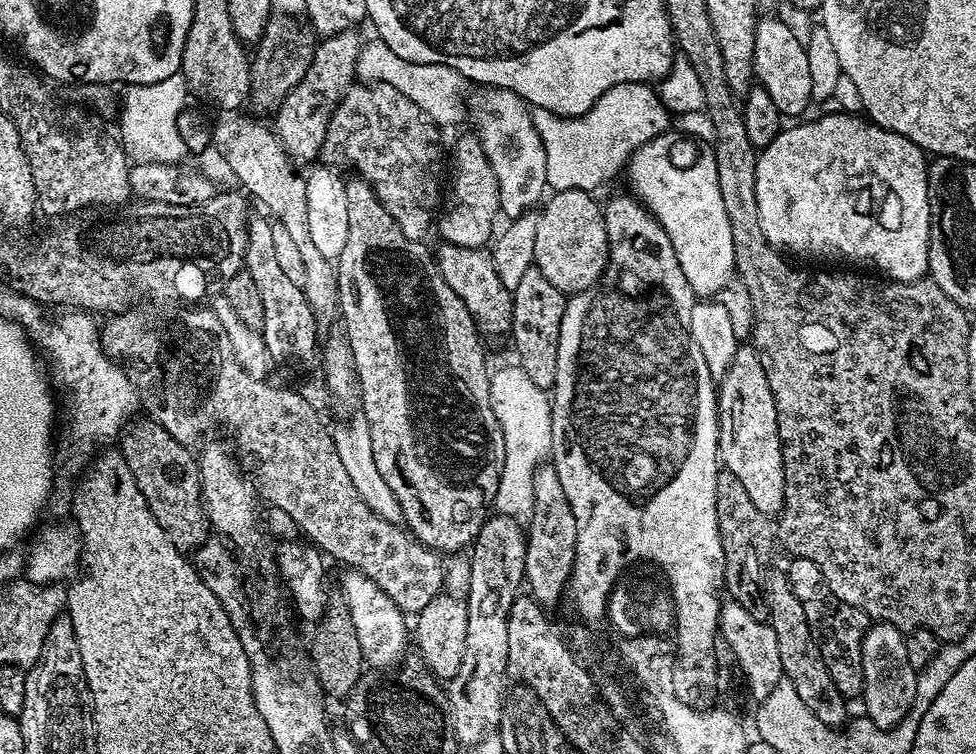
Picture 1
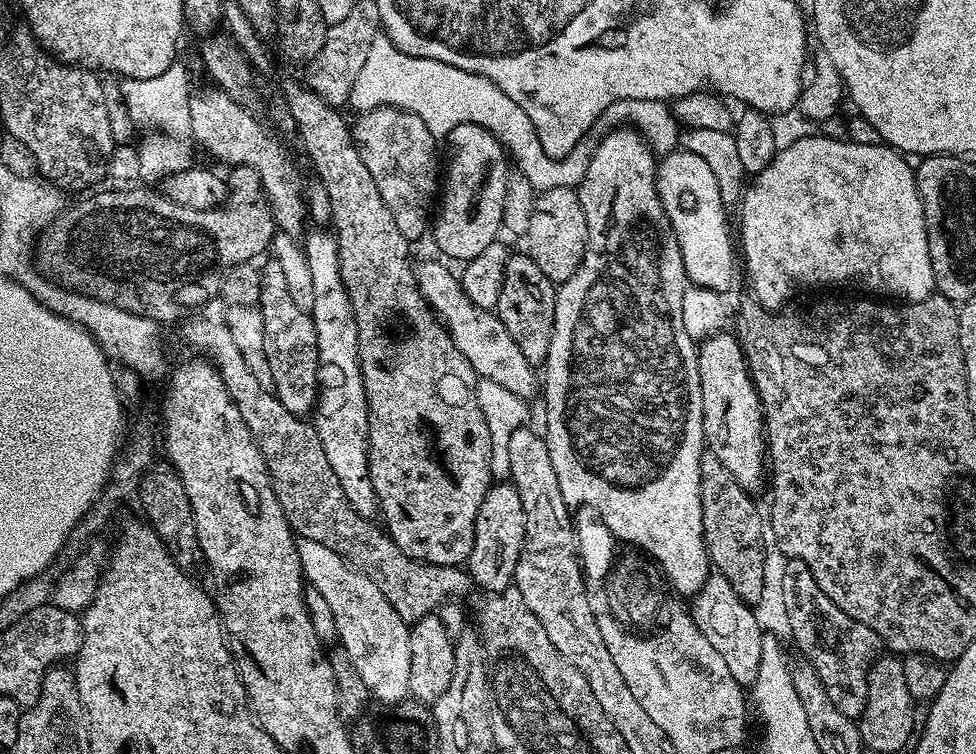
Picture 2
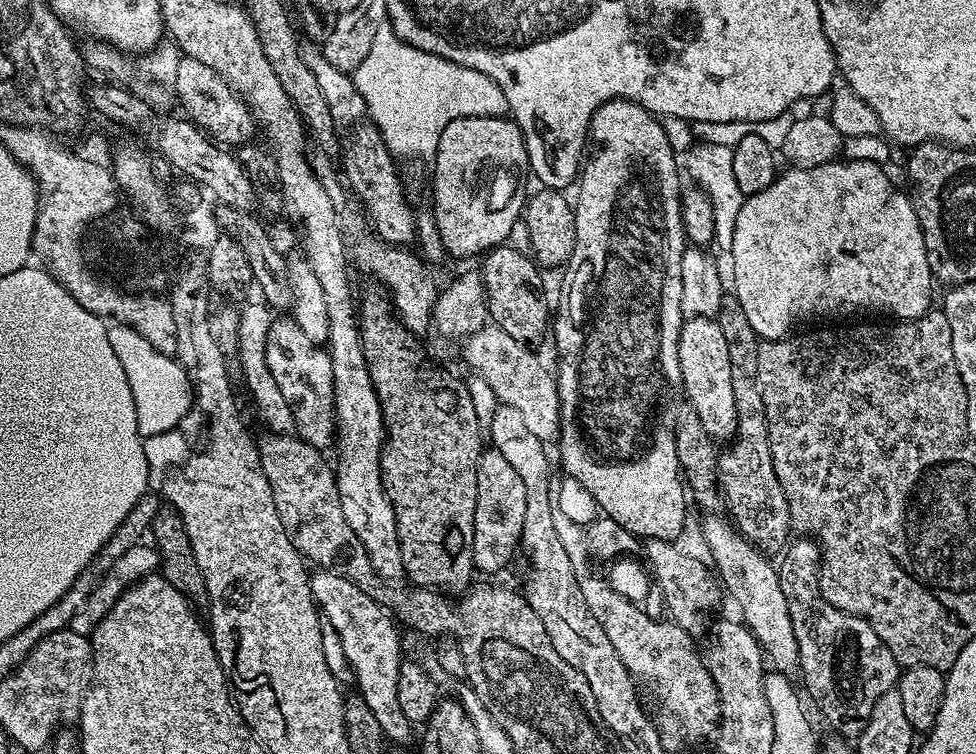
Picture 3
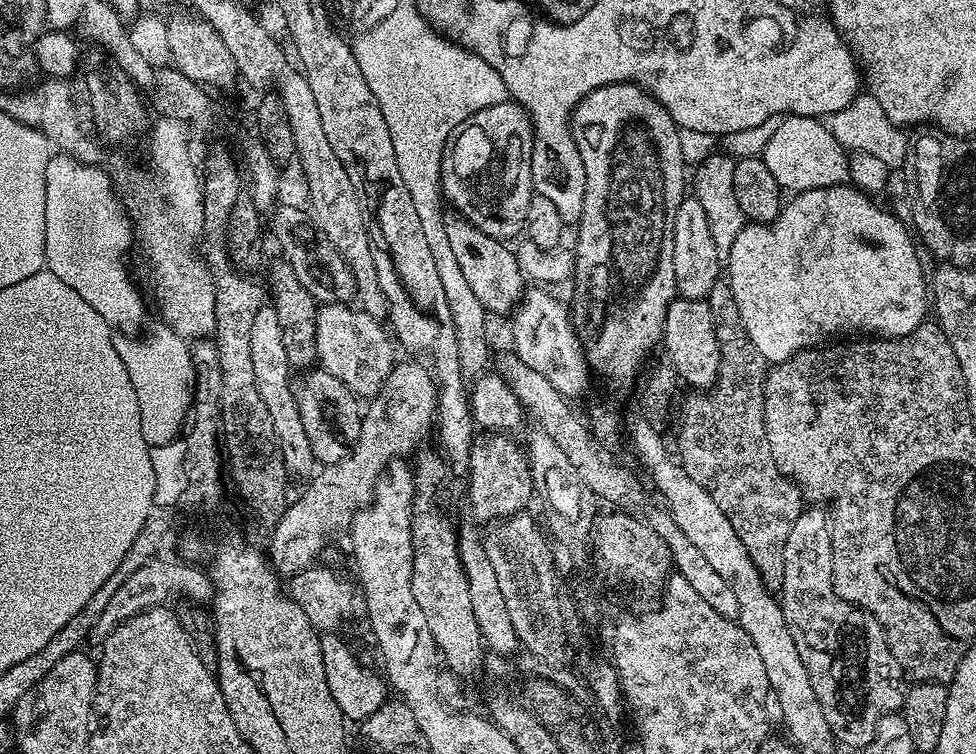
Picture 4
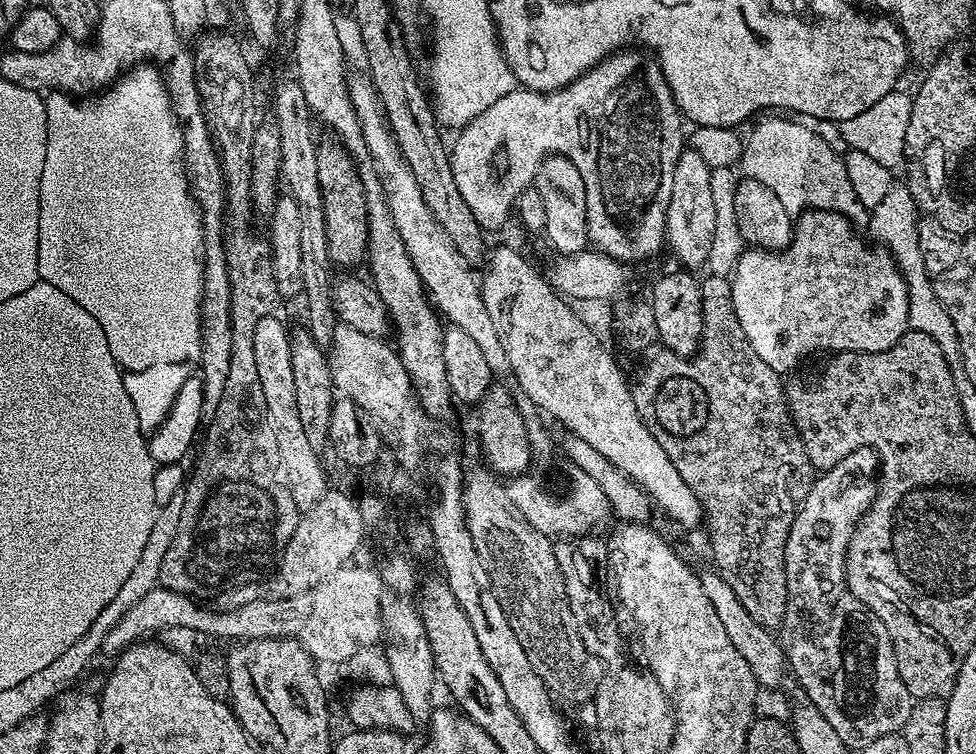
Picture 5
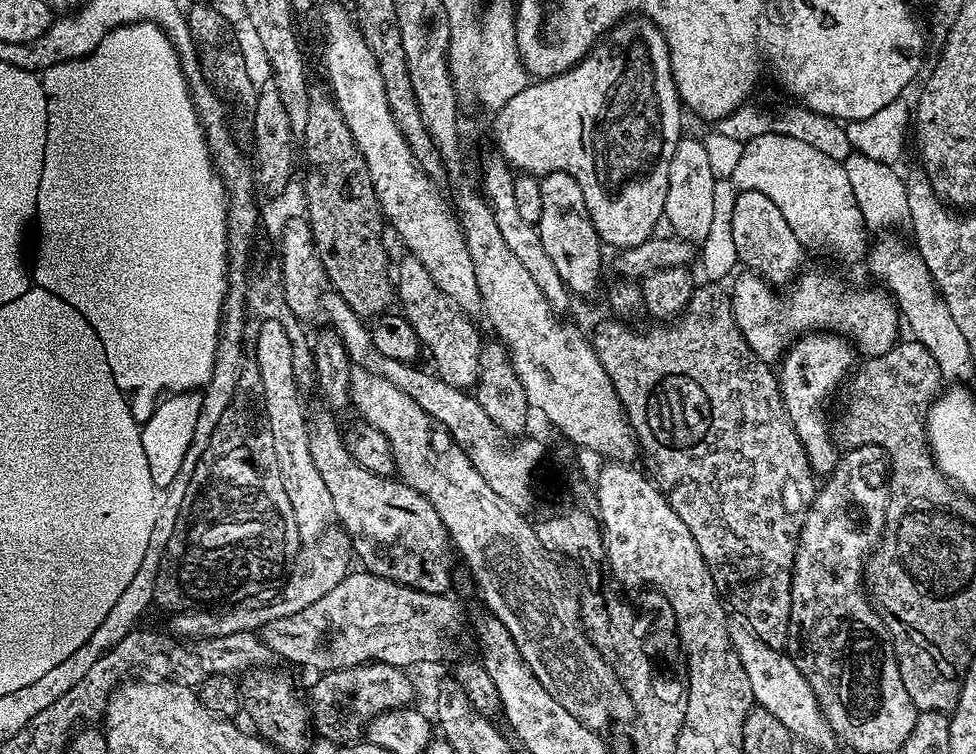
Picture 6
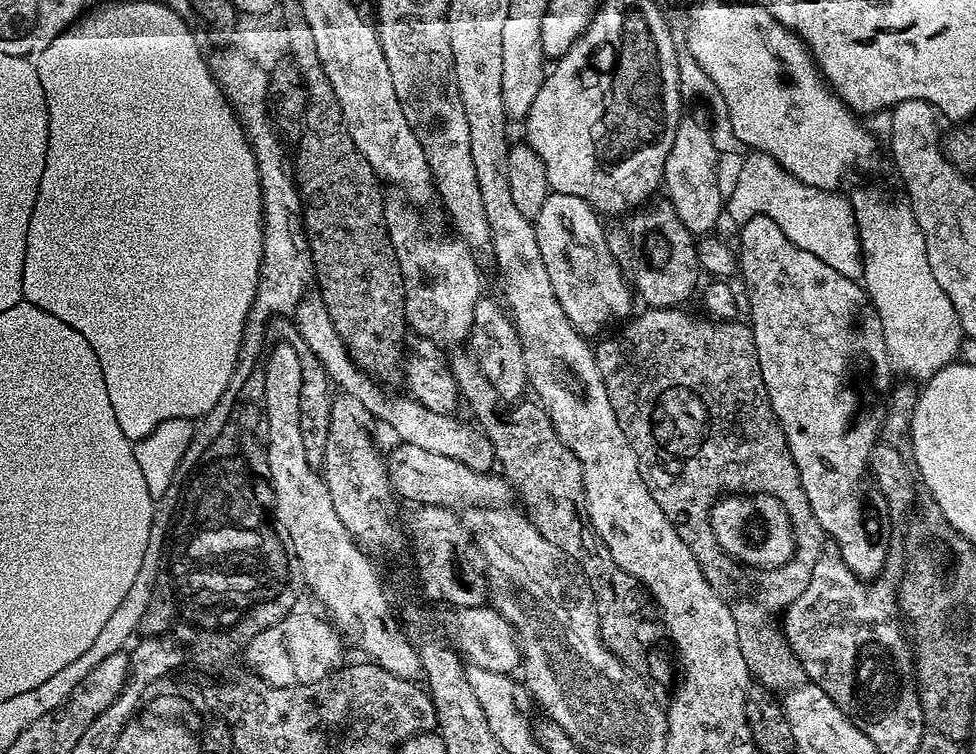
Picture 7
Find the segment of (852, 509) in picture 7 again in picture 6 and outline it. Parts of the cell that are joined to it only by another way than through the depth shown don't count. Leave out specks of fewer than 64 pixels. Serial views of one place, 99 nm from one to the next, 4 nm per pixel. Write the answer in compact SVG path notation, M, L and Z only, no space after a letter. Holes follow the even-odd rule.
M758 190L737 191L733 230L739 263L745 269L755 272L756 275L763 276L773 285L784 286L795 281L798 273L805 267L803 266L805 246L800 244L789 223L778 210L778 206L766 194L759 193ZM809 332L801 336L779 361L780 393L790 422L806 450L806 458L813 473L830 474L836 469L838 444L830 424L828 428L828 408L824 403L835 394L840 383L841 387L849 379L857 363L855 355L857 356L857 353L853 345L844 337L830 332Z

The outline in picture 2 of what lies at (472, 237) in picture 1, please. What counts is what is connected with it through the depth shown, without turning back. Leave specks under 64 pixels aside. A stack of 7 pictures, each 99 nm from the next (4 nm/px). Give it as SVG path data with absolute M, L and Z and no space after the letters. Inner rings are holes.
M459 124L453 132L448 133L446 143L452 157L448 160L448 177L442 180L442 199L430 236L436 239L436 248L441 252L441 257L449 261L467 262L478 258L478 254L482 254L482 250L486 250L486 246L499 237L496 235L501 235L500 219L504 196L508 193L510 160L496 136L477 124Z

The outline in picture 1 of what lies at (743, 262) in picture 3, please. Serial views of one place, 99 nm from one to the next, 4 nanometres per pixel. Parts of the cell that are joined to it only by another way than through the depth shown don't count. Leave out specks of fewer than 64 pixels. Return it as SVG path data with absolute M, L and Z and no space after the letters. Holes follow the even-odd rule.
M835 110L829 116L820 116L817 120L805 119L796 122L793 128L781 127L779 134L770 142L770 146L759 149L756 158L756 193L758 194L758 214L762 234L777 250L785 253L797 252L800 256L817 256L820 260L849 260L849 265L865 264L865 269L875 270L887 279L900 282L914 282L925 279L928 270L928 239L932 225L932 207L928 201L928 165L929 157L910 138L894 134L860 114Z

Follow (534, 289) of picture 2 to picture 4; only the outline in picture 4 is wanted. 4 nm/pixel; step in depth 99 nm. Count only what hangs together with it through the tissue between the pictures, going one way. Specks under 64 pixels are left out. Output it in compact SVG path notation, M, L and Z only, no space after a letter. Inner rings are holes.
M459 214L445 215L446 238L450 238L450 250L454 250L454 258L466 277L470 290L474 290L474 298L478 298L485 313L507 317L519 304L526 291L526 277L519 269L518 260L513 249L505 241L496 240L490 234L482 234L468 220Z

